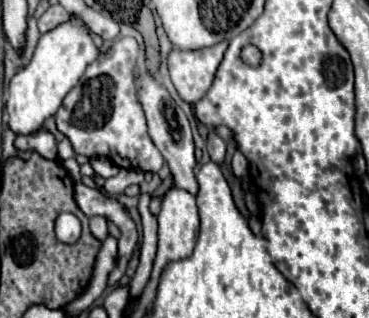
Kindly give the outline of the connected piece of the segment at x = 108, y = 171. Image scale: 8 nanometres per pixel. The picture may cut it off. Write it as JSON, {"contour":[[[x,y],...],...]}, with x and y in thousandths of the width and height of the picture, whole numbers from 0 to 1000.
{"contour":[[[247,494],[247,525],[274,557],[306,557],[322,538],[322,525],[312,525],[295,500],[279,500],[279,494]]]}

